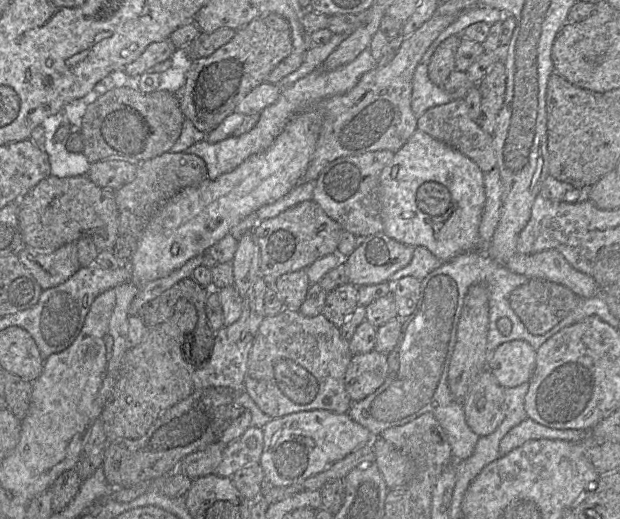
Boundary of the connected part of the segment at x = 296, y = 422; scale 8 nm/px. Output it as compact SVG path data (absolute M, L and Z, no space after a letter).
M323 409L301 411L274 418L262 429L264 447L259 463L264 471L265 482L279 487L302 483L373 439L370 432L353 421L347 413L333 413Z

